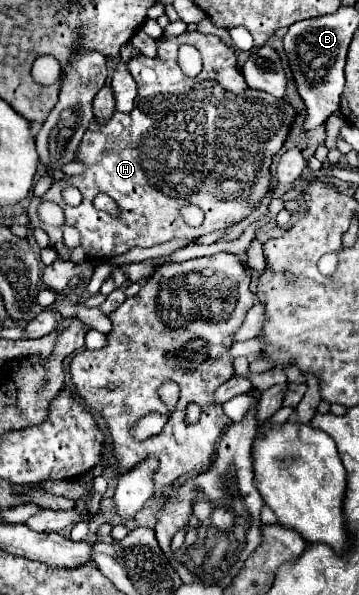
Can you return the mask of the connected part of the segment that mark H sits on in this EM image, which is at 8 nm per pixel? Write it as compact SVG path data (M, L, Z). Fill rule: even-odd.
M189 30L183 32L181 36L161 36L157 40L157 54L159 56L155 60L143 54L137 54L129 60L129 72L139 86L135 108L129 114L115 110L113 116L103 124L93 120L77 150L77 160L85 164L85 172L53 182L51 190L45 194L45 200L53 200L63 208L67 226L73 226L79 230L81 244L73 250L67 248L63 244L63 230L55 226L45 226L37 218L37 204L41 204L41 198L33 196L29 202L27 214L29 214L31 226L39 226L49 234L51 246L57 250L59 258L67 258L73 262L89 260L93 264L99 264L101 256L103 260L111 256L119 256L131 250L133 246L149 248L149 246L169 242L173 238L183 238L183 240L193 242L195 238L203 234L209 234L213 230L225 230L245 220L259 206L265 194L273 188L271 162L273 162L273 156L285 144L291 124L297 116L293 106L289 106L285 100L273 98L271 94L263 90L249 88L237 64L235 48L227 46L217 36L207 36L207 34L189 32ZM181 44L191 44L201 52L203 70L195 78L187 78L177 66L177 50ZM221 182L227 182L227 198L219 196L217 192L217 186ZM65 186L75 186L81 190L83 202L79 206L69 206L63 202L61 190ZM99 192L109 194L119 204L121 208L119 218L107 212L101 212L93 206L93 198ZM183 204L195 204L203 210L205 218L201 226L197 228L187 226L187 222L183 220L179 212Z

